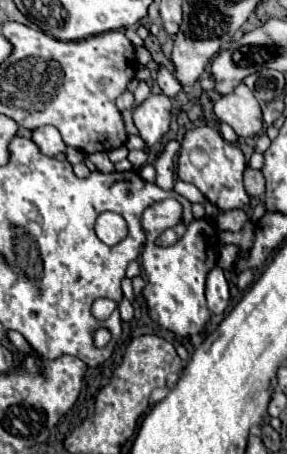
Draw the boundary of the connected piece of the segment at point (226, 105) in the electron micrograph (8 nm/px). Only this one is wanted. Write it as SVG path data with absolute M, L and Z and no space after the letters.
M239 84L231 94L221 96L213 110L221 122L227 122L237 132L237 136L257 136L263 128L261 106L245 84Z

